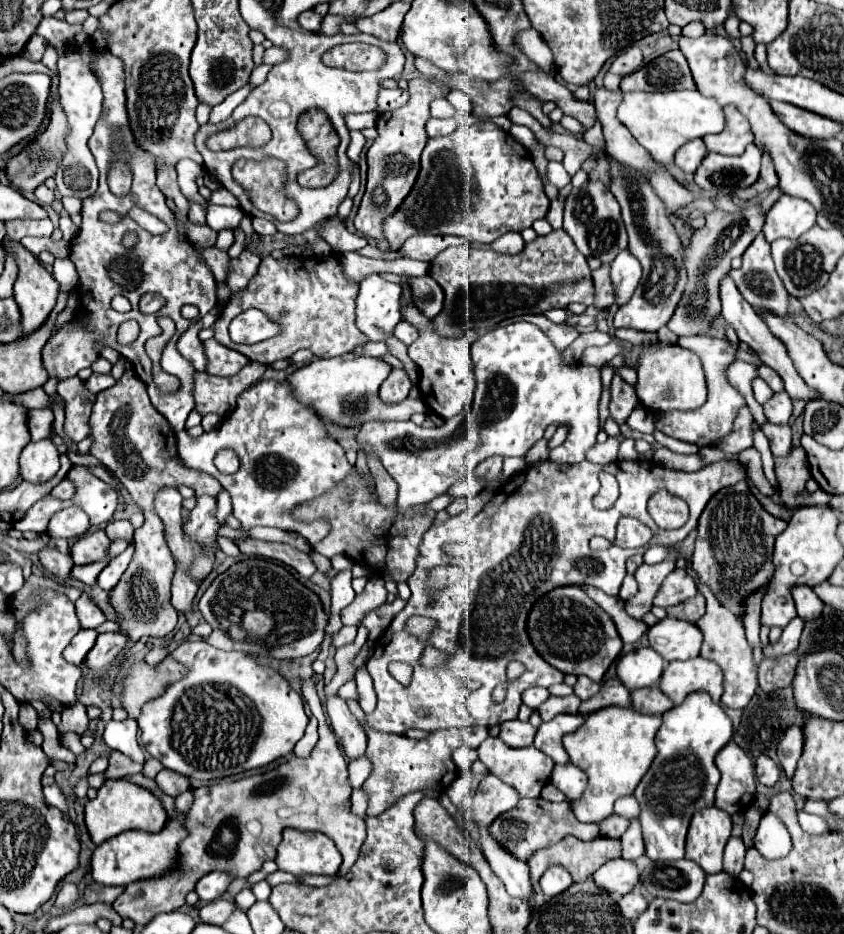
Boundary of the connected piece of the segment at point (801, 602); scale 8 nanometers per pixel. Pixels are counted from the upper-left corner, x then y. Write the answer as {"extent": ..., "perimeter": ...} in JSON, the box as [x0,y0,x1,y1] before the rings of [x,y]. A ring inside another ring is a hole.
{"extent":[791,586,823,622],"perimeter":[[[793,586],[791,594],[795,598],[795,604],[799,608],[799,616],[809,622],[817,618],[823,610],[823,602],[817,598],[817,594],[809,586]]]}

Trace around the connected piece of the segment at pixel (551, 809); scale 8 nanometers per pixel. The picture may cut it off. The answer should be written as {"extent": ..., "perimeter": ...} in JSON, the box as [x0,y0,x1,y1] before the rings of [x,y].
{"extent":[489,798,599,860],"perimeter":[[[523,798],[515,810],[509,810],[507,814],[499,814],[495,822],[489,826],[491,834],[517,858],[527,860],[535,850],[557,844],[563,836],[573,834],[579,840],[593,840],[599,836],[597,824],[583,824],[571,814],[571,802],[547,802],[543,798]]]}

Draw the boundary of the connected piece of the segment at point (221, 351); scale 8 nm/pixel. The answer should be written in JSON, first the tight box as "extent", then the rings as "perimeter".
{"extent":[205,340,249,376],"perimeter":[[[205,340],[205,352],[207,352],[207,358],[209,358],[209,374],[213,376],[231,376],[231,374],[237,374],[249,360],[235,352],[235,350],[229,350],[225,348],[223,344],[219,344],[217,340]]]}

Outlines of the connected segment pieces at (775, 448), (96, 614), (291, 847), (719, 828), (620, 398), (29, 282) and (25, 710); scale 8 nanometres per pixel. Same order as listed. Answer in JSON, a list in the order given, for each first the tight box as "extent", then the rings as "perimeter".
[{"extent":[763,422,791,458],"perimeter":[[[767,422],[763,426],[763,432],[769,438],[771,452],[775,458],[785,458],[791,452],[791,428],[789,426],[775,426]]]},{"extent":[75,594,107,628],"perimeter":[[[81,594],[77,598],[75,608],[77,608],[77,616],[79,616],[79,622],[83,628],[97,628],[103,622],[107,622],[103,610],[87,594]]]},{"extent":[277,830,343,876],"perimeter":[[[283,830],[283,840],[277,846],[277,858],[281,870],[299,874],[325,874],[335,876],[343,864],[335,842],[323,832],[309,830]]]},{"extent":[687,806,731,874],"perimeter":[[[709,806],[697,810],[689,824],[687,858],[699,862],[707,874],[721,872],[723,848],[731,836],[731,816],[723,810]]]},{"extent":[609,376,639,424],"perimeter":[[[617,376],[617,392],[611,394],[611,404],[609,404],[609,410],[617,420],[617,424],[623,424],[637,404],[639,400],[635,394],[635,388],[629,386],[621,376]]]},{"extent":[3,240,59,338],"perimeter":[[[3,240],[3,246],[5,250],[11,250],[15,254],[15,260],[17,260],[17,266],[19,266],[19,276],[15,280],[15,302],[21,310],[21,326],[23,326],[23,332],[19,338],[27,336],[27,334],[33,334],[35,330],[39,330],[49,314],[53,312],[55,308],[55,302],[57,302],[57,296],[59,296],[59,282],[55,280],[55,276],[51,272],[45,270],[45,266],[29,252],[25,250],[19,242],[7,242]]]},{"extent":[19,704,38,732],"perimeter":[[[21,704],[21,712],[19,714],[21,714],[21,726],[27,732],[33,732],[37,729],[38,715],[31,704]]]}]

